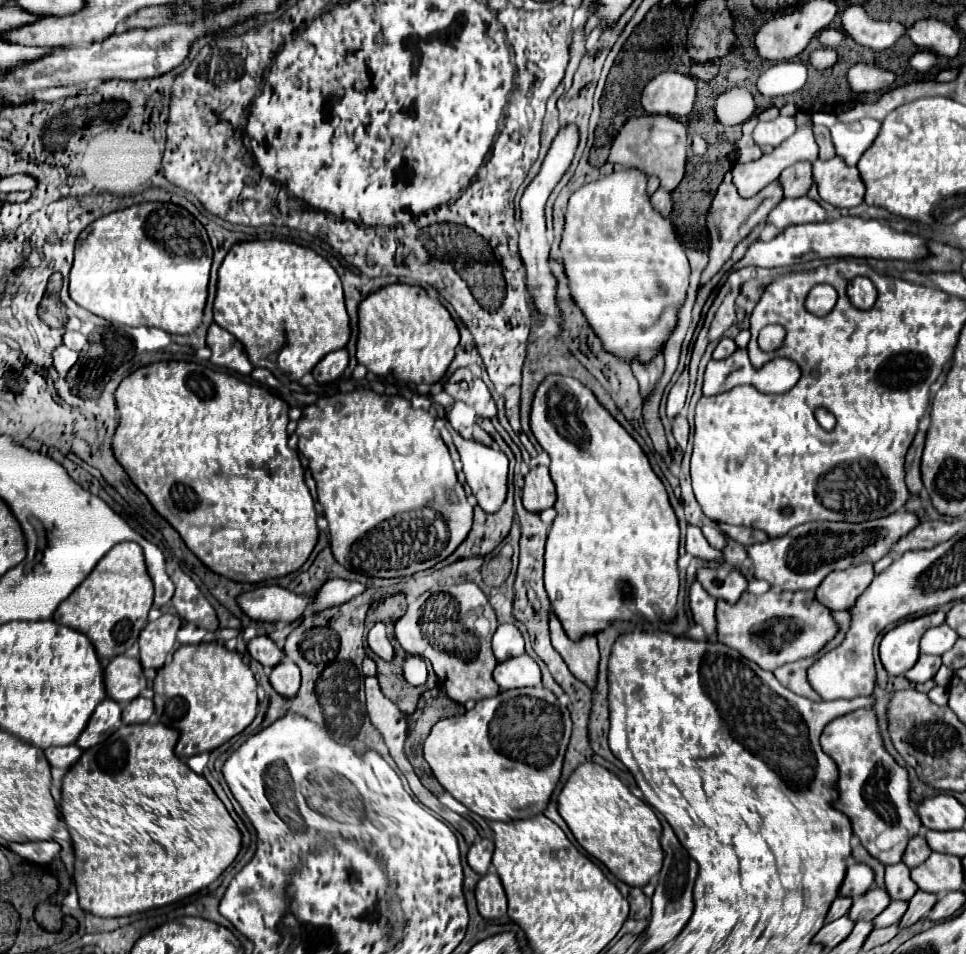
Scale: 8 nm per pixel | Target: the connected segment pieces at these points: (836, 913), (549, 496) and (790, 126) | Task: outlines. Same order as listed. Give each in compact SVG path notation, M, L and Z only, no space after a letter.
M839 896L833 904L831 904L831 908L829 908L829 914L827 914L827 920L837 920L837 918L841 918L841 916L845 916L847 912L849 912L849 908L851 908L851 898L843 898L843 896Z
M545 466L529 470L523 486L523 506L529 512L541 512L553 508L555 504L555 484Z
M779 116L771 122L759 122L753 130L753 140L763 146L779 146L783 140L787 140L795 132L795 120L791 116Z

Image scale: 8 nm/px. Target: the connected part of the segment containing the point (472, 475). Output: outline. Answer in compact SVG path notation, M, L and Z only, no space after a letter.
M451 430L451 436L453 436L453 444L461 456L461 464L463 464L467 484L471 486L473 496L477 498L477 504L485 512L497 512L505 500L505 494L507 494L507 456L499 450L493 450L493 448L481 444L481 442L465 440L455 430Z

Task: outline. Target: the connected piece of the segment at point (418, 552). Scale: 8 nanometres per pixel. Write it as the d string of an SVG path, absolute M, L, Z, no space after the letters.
M357 388L353 392L339 392L333 396L325 396L315 400L313 404L307 404L303 408L303 414L297 422L297 436L299 436L299 452L307 458L309 470L317 482L317 494L319 494L319 504L325 508L323 514L329 522L329 534L331 534L331 552L335 560L355 572L355 574L365 574L365 576L375 576L375 578L397 578L397 576L411 576L415 572L433 568L437 562L445 560L455 548L467 538L473 522L473 506L465 498L465 490L461 482L457 480L449 450L445 442L439 436L439 430L435 428L435 418L425 412L425 410L415 410L409 400L403 396L387 396L387 394L377 394L367 388Z

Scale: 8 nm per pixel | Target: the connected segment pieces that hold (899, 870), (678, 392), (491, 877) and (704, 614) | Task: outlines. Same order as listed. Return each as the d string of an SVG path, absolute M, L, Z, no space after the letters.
M903 862L887 866L885 886L887 886L887 892L891 892L893 900L911 900L911 896L919 890L917 884L911 880L909 866Z
M679 378L675 382L675 386L671 388L669 398L667 398L667 416L669 418L675 418L683 410L685 396L687 396L687 388L689 388L689 380L687 378Z
M489 872L487 876L483 876L479 880L477 890L475 890L475 898L477 898L479 914L483 918L493 920L493 918L501 918L503 914L507 914L505 890L501 888L501 880L495 872Z
M697 580L691 584L691 590L689 590L689 606L691 606L695 624L703 626L705 634L713 638L717 634L717 618L715 618L717 600L711 600L711 596L703 592L703 586Z

